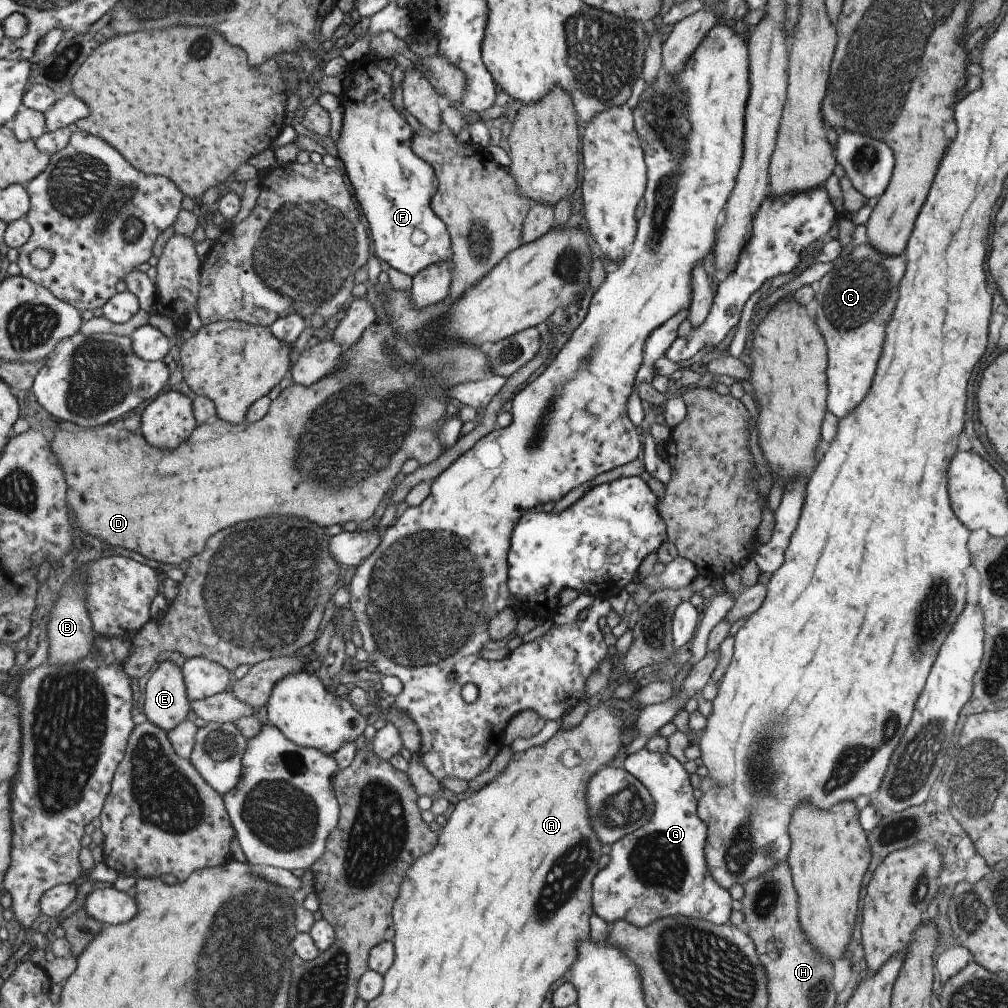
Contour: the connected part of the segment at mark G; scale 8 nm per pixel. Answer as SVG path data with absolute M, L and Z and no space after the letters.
M645 748L637 750L622 762L623 770L629 772L635 780L645 786L647 794L653 798L653 816L647 824L639 826L626 836L621 836L610 845L609 861L603 870L599 870L591 880L591 908L608 926L623 920L635 926L645 928L647 924L659 920L661 916L685 916L697 918L721 926L730 922L732 912L731 896L728 890L719 888L711 874L707 872L705 862L705 838L707 826L695 816L696 800L693 798L693 789L689 782L689 774L683 769L681 763L667 753L649 752Z

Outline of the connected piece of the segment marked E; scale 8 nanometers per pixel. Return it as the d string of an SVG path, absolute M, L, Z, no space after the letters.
M165 660L149 676L143 692L143 714L147 722L169 732L190 716L181 668Z

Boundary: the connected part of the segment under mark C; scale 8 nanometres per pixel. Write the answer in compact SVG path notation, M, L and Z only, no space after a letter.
M867 241L855 246L849 254L836 259L831 264L831 270L814 284L814 298L818 303L815 308L815 326L819 334L823 336L825 358L827 358L825 368L826 410L833 416L841 418L855 404L859 404L863 394L869 390L869 384L871 384L871 378L875 374L877 360L881 354L881 346L885 340L885 326L891 320L891 312L897 300L897 286L905 272L907 262L903 256L885 256L881 252L875 252L875 248L871 248Z

